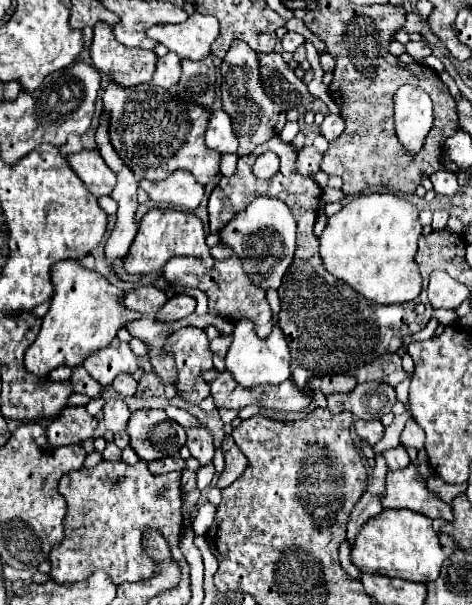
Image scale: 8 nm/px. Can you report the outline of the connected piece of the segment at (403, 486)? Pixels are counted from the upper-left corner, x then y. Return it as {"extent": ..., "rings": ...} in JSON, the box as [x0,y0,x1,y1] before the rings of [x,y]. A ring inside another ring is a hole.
{"extent":[382,466,452,522],"rings":[[[408,466],[402,470],[388,470],[386,478],[386,496],[382,500],[384,508],[408,508],[420,512],[428,518],[444,518],[452,522],[452,508],[442,500],[434,498],[426,482],[420,478],[416,466]]]}

